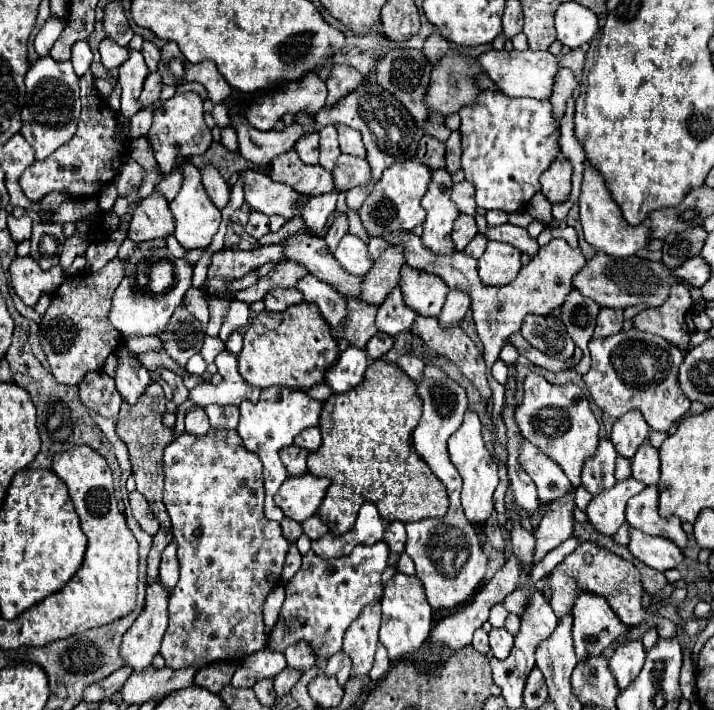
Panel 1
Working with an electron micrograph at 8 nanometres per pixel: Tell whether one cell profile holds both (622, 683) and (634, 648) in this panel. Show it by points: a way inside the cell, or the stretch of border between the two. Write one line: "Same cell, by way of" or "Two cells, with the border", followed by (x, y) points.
Same cell, by way of (624, 669), (634, 664)

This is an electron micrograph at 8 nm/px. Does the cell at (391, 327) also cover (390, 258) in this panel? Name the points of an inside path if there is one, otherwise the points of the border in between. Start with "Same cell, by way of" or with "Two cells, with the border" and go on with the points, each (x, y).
Two cells, with the border (378, 308), (383, 304), (383, 301), (387, 298), (387, 295), (389, 295), (389, 293), (395, 287), (398, 286)

